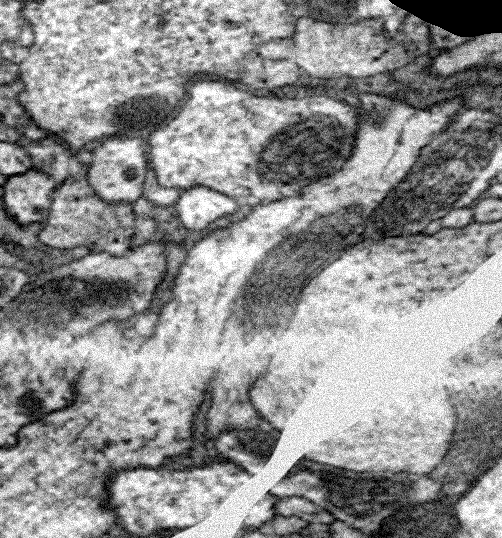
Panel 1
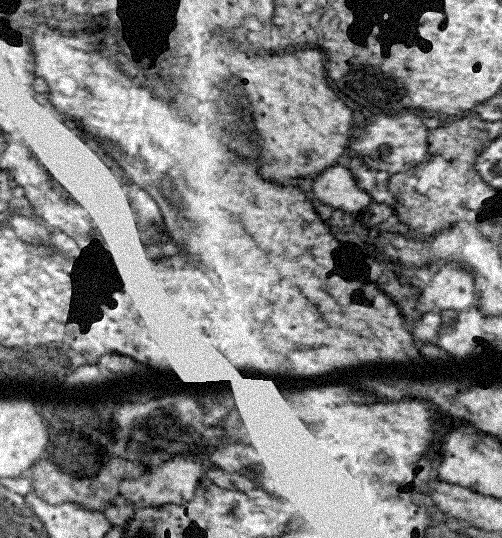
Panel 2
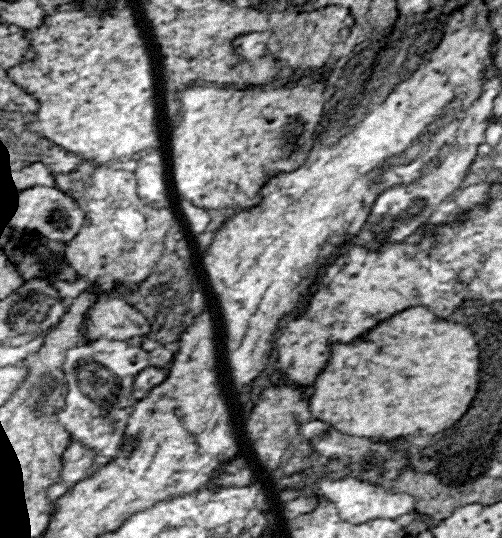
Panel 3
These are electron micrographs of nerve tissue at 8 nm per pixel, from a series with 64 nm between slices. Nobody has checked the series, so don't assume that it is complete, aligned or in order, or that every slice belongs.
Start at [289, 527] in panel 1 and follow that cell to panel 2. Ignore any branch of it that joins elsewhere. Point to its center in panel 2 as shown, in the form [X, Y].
[226, 480]

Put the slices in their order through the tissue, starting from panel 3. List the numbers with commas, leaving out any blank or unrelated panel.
3, 2, 1

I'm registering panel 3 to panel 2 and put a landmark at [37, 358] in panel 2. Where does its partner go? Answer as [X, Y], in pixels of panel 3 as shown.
[498, 313]

